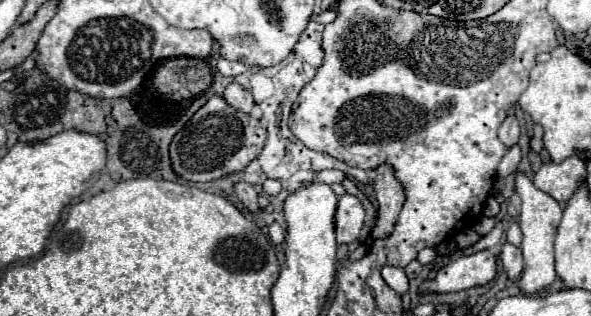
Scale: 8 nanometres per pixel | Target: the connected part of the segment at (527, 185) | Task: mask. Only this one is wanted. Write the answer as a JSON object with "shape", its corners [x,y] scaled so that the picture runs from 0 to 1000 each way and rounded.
{"shape":[[[887,551],[873,557],[873,608],[883,627],[883,671],[880,671],[880,715],[883,715],[883,797],[887,797],[887,854],[876,886],[876,911],[887,930],[907,930],[910,918],[931,905],[941,886],[941,854],[937,854],[937,753],[941,728],[951,690],[951,646],[941,639],[934,620],[924,608],[914,608],[904,595],[900,570]]]}

